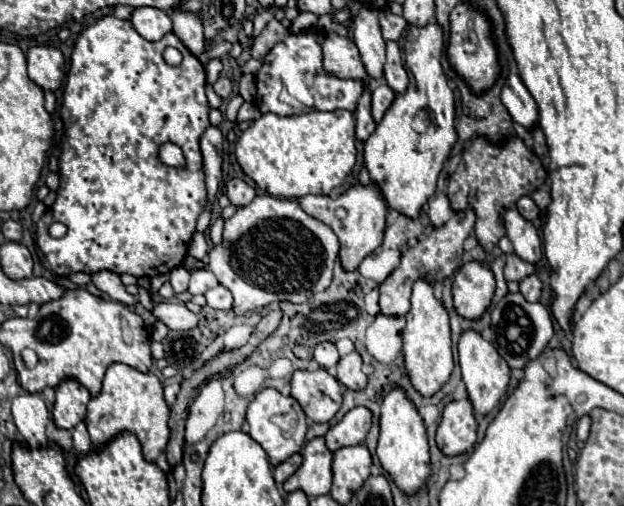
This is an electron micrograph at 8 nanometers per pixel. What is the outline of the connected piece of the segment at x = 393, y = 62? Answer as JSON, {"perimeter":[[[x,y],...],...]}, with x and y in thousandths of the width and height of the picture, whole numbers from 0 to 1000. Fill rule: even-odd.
{"perimeter":[[[620,81],[620,125],[617,125],[614,148],[617,148],[620,168],[633,184],[649,180],[649,172],[655,164],[655,152],[652,152],[646,117],[643,117],[643,97],[639,97],[639,89],[633,81]]]}

